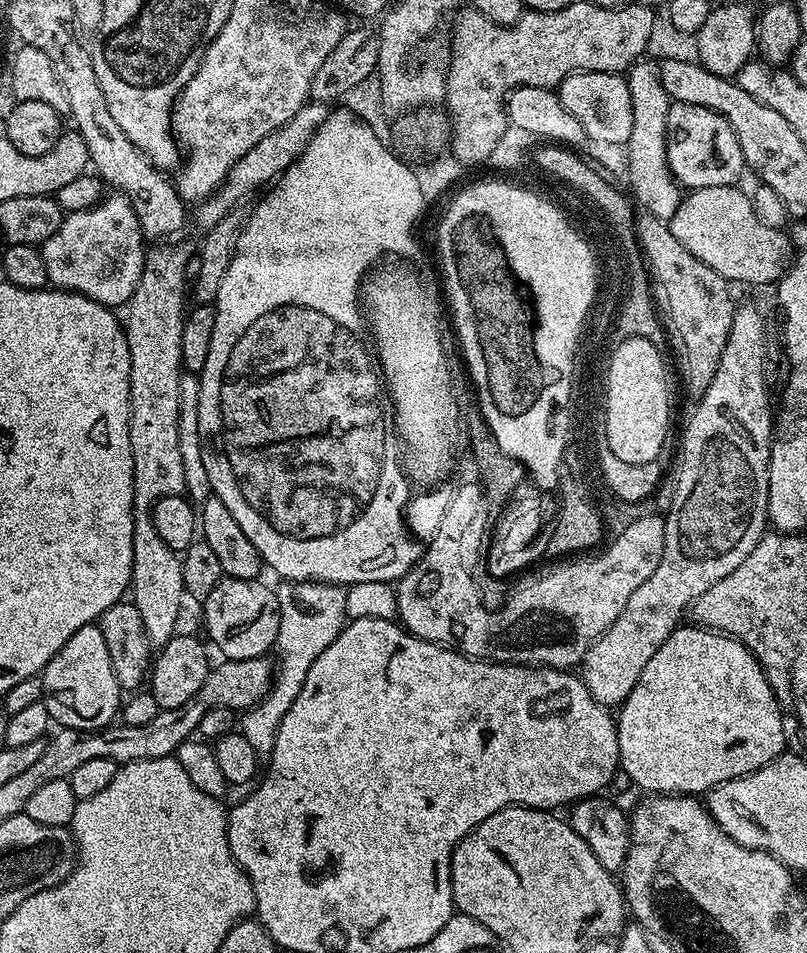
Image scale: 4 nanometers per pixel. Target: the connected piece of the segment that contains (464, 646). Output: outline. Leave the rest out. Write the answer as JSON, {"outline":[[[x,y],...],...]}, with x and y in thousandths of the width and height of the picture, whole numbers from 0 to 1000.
{"outline":[[[817,540],[800,541],[789,546],[779,546],[772,551],[774,553],[763,562],[763,568],[755,573],[750,579],[740,578],[735,588],[724,588],[729,586],[714,586],[708,590],[699,590],[695,596],[689,596],[685,600],[679,600],[675,604],[665,607],[660,613],[654,613],[651,617],[636,620],[628,627],[634,632],[634,638],[629,638],[629,642],[620,640],[620,646],[605,646],[603,642],[595,642],[595,638],[590,638],[590,621],[585,621],[585,613],[580,613],[580,604],[575,604],[575,596],[570,596],[570,592],[565,592],[565,571],[561,567],[550,567],[537,565],[534,571],[524,583],[515,589],[515,592],[507,598],[503,603],[497,604],[489,614],[491,622],[491,646],[494,654],[504,659],[512,667],[532,672],[535,676],[543,676],[551,680],[564,680],[566,684],[574,688],[585,688],[589,693],[610,693],[615,697],[652,697],[667,701],[691,701],[695,703],[709,703],[722,698],[724,687],[731,682],[731,678],[736,678],[736,674],[745,665],[766,648],[766,644],[771,644],[771,640],[776,636],[776,632],[781,632],[781,623],[786,623],[786,619],[791,619],[791,615],[796,615],[796,611],[800,611],[800,607],[805,607],[805,602],[810,602],[810,598],[818,589],[818,582],[823,576],[823,546]]]}

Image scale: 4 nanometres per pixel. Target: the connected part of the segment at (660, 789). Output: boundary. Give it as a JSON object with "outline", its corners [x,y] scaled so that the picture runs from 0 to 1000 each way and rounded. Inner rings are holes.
{"outline":[[[844,657],[836,659],[820,674],[815,686],[800,695],[800,703],[796,703],[796,711],[781,724],[781,728],[767,740],[763,751],[763,769],[766,770],[766,787],[768,788],[768,806],[772,813],[777,814],[784,824],[789,823],[803,833],[876,833],[895,821],[905,821],[916,814],[929,812],[944,804],[949,804],[955,797],[963,797],[973,788],[971,782],[971,751],[969,740],[963,735],[949,707],[943,703],[942,697],[929,686],[929,682],[919,674],[914,674],[907,667],[898,667],[895,663],[884,663],[871,657]]]}

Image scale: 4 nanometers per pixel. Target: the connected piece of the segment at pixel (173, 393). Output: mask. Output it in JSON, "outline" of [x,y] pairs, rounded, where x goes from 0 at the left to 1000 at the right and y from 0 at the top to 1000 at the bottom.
{"outline":[[[198,254],[192,258],[182,261],[178,270],[178,282],[176,283],[176,292],[171,292],[171,300],[166,304],[166,308],[159,314],[156,326],[159,333],[152,333],[154,349],[156,350],[156,359],[161,367],[161,422],[159,423],[159,450],[161,451],[161,468],[164,469],[164,484],[166,485],[166,510],[170,517],[173,517],[173,524],[170,523],[164,528],[164,542],[166,544],[166,590],[164,591],[164,611],[161,614],[164,633],[167,635],[172,644],[176,646],[177,657],[181,659],[183,672],[187,673],[190,679],[201,679],[211,668],[217,666],[219,662],[218,655],[223,646],[223,636],[226,627],[228,629],[228,612],[226,611],[224,584],[216,578],[211,577],[206,569],[196,561],[196,556],[191,553],[190,532],[196,526],[203,522],[228,520],[234,515],[235,505],[230,493],[226,489],[226,468],[223,467],[223,396],[226,393],[226,342],[228,341],[228,333],[230,331],[230,322],[228,323],[228,293],[233,290],[233,260],[228,256],[213,256],[218,254]]]}

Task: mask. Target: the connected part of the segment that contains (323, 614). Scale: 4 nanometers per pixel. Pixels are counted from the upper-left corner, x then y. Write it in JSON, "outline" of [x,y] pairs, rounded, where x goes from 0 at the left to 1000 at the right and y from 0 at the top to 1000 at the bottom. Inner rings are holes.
{"outline":[[[363,609],[346,615],[348,617],[343,616],[341,622],[347,637],[347,660],[342,666],[340,684],[347,687],[347,697],[344,693],[332,729],[316,743],[306,744],[300,751],[302,772],[310,783],[315,783],[315,787],[323,791],[336,790],[344,762],[354,745],[364,741],[364,732],[374,728],[374,720],[389,690],[394,690],[394,686],[399,686],[399,682],[404,682],[404,678],[419,669],[431,646],[431,622],[423,614]]]}

